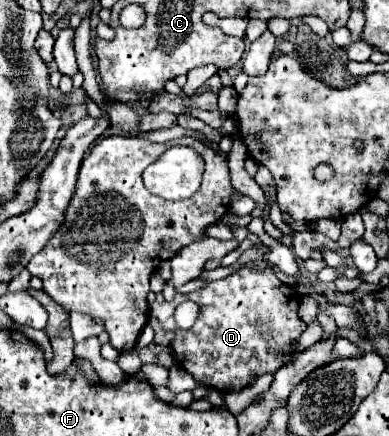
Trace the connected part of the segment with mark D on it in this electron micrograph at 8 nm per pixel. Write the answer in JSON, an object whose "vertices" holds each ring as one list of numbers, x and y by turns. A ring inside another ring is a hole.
{"vertices":[[272,270,234,272,196,292,176,294,172,302,154,302,150,314,160,320,166,332,174,332,170,350,174,352,176,364,192,374,194,380,220,392,238,392,254,374,276,372,280,364,290,362,276,360,276,354,288,350,306,330,306,324,298,318,298,296,290,286,280,282],[184,300,194,300,202,306,202,312,190,330,182,330,174,322,174,308]]}

